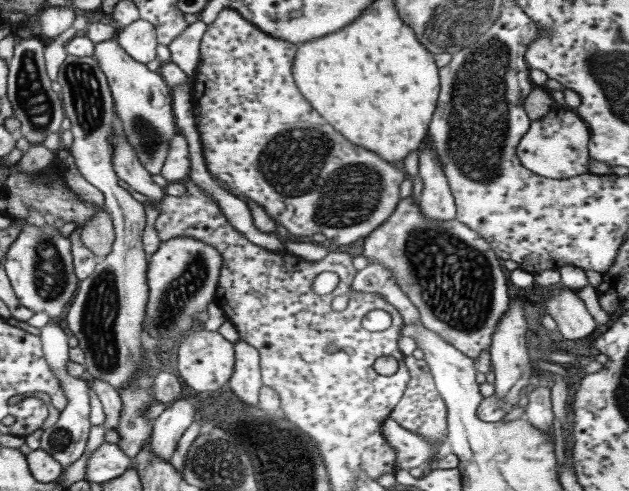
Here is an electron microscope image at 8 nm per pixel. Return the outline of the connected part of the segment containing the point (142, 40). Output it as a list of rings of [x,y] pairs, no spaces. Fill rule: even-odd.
[[[140,18],[117,30],[115,40],[135,62],[146,65],[155,58],[155,29],[146,20]]]

